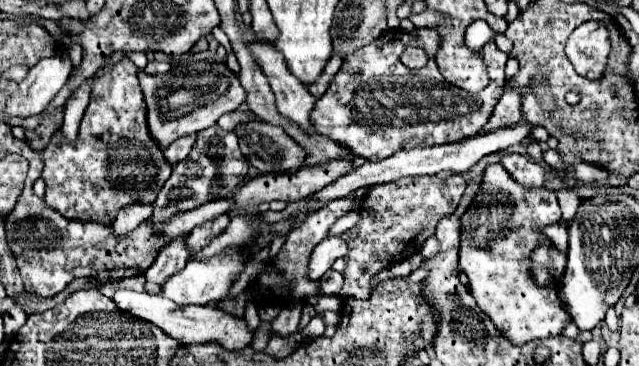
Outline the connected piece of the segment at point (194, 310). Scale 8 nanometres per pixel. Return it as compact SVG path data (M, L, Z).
M119 288L115 292L113 302L117 304L119 310L129 312L141 320L153 322L155 326L159 326L163 332L167 332L171 338L179 340L181 344L197 344L197 342L203 344L207 340L213 340L229 350L237 350L251 344L253 340L253 334L249 332L245 320L237 320L235 316L229 316L227 312L217 310L215 306L193 306L193 304L179 306L179 304L173 304L173 300L163 298L161 294L151 294L145 290L135 292L135 290L125 290L125 288Z

